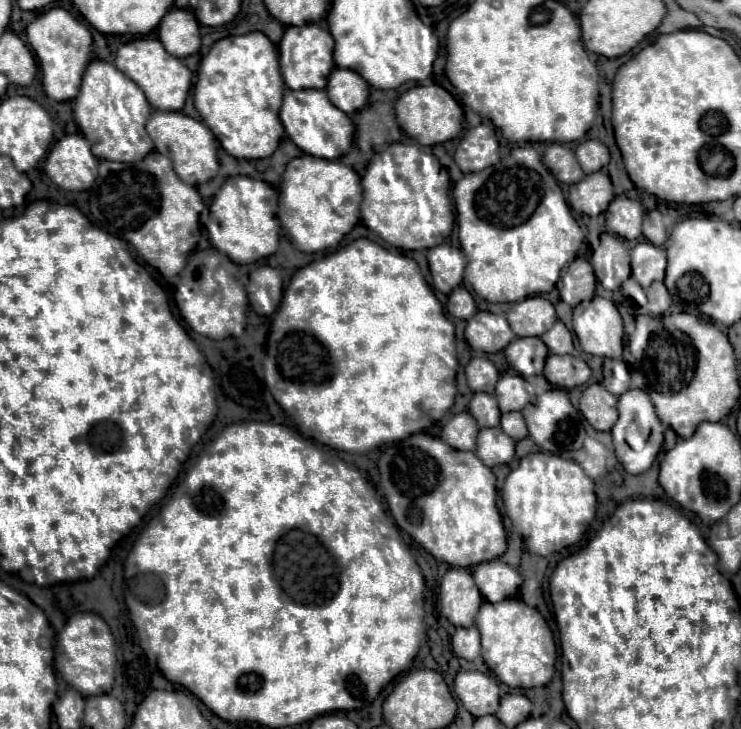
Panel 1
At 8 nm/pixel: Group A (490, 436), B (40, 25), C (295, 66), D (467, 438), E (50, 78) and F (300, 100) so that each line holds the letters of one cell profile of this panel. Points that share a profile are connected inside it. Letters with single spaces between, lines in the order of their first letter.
A
B E
C
D
F

